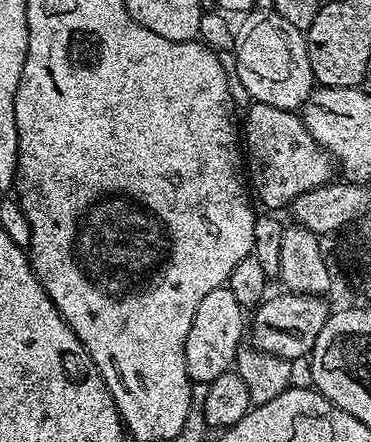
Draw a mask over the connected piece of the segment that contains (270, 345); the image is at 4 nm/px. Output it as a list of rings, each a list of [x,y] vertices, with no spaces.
[[[283,293],[284,295],[269,294],[259,307],[255,308],[253,317],[250,319],[250,343],[259,351],[274,353],[274,357],[291,359],[299,361],[300,358],[311,356],[314,349],[314,341],[318,341],[318,333],[322,333],[322,325],[326,325],[330,314],[330,307],[324,304],[325,300],[319,295],[293,295]]]

